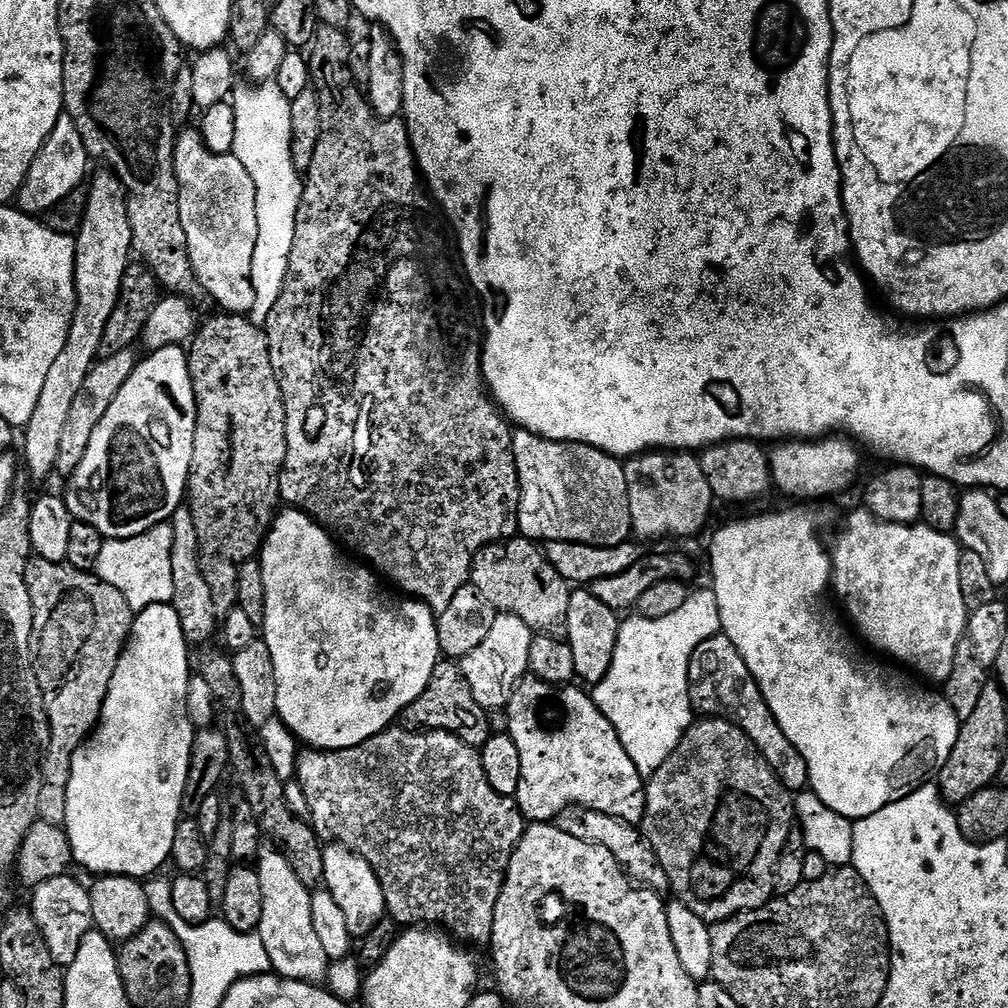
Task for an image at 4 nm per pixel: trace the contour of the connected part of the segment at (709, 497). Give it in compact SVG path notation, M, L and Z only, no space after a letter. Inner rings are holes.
M653 450L624 464L630 494L632 531L641 541L663 536L692 536L704 528L714 497L699 459L688 450ZM644 539L644 540L643 540Z

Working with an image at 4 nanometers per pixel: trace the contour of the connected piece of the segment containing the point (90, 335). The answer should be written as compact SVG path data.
M103 171L91 173L90 183L87 185L88 205L85 206L84 217L80 220L80 233L75 233L74 236L76 309L72 315L70 334L66 338L66 346L62 346L62 354L54 358L50 374L46 374L46 383L42 386L42 395L38 398L38 406L34 406L30 422L22 429L22 464L23 467L24 464L28 467L27 475L33 481L44 480L48 475L53 475L66 418L70 414L74 397L77 396L78 390L82 390L82 382L86 382L86 374L97 361L98 346L102 342L102 334L106 334L106 322L110 322L114 314L124 271L128 269L130 257L133 255L128 217L128 189L122 186L115 172Z

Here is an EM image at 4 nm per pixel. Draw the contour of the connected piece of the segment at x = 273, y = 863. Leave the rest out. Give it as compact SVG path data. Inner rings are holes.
M268 846L261 851L258 871L262 882L262 922L258 934L262 938L262 946L266 946L266 954L270 954L272 972L286 980L302 980L305 984L319 985L327 977L330 961L314 930L314 914L310 914L312 892L305 884L298 882L298 874L294 874L290 862L286 862L286 858L275 847Z

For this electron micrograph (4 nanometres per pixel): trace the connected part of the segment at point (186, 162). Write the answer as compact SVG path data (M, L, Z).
M188 126L176 137L174 150L174 170L180 183L180 217L188 239L188 256L196 267L205 293L213 296L228 314L251 313L256 295L252 281L254 266L254 246L258 246L258 210L254 178L246 174L246 166L231 154L212 153L195 127Z

